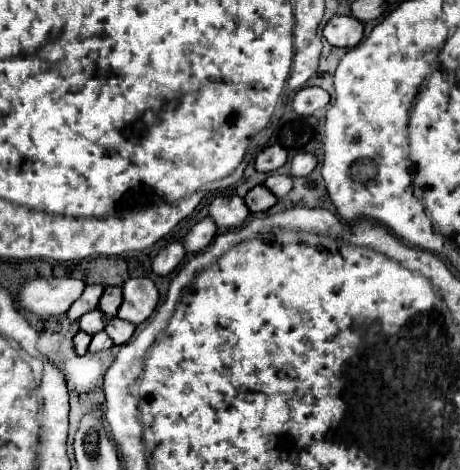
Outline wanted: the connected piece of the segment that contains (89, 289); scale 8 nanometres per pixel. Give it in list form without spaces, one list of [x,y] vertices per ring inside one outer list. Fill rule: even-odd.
[[[94,284],[94,286],[86,286],[86,290],[82,292],[82,296],[70,306],[70,310],[66,312],[66,318],[68,322],[76,322],[80,320],[88,310],[94,310],[98,306],[98,300],[102,296],[102,290],[104,286],[100,284]]]

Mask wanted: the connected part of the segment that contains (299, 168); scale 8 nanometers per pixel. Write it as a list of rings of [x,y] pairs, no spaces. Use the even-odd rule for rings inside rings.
[[[298,152],[292,162],[290,162],[290,176],[294,178],[304,178],[308,176],[312,170],[316,168],[316,156],[314,154],[306,154],[306,152]]]

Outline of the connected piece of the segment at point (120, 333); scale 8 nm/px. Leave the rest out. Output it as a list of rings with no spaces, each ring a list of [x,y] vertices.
[[[112,318],[108,324],[106,324],[106,334],[112,338],[112,342],[114,344],[126,344],[128,340],[130,340],[130,336],[134,334],[134,324],[130,324],[130,322],[124,322],[124,320],[120,320],[120,318]]]

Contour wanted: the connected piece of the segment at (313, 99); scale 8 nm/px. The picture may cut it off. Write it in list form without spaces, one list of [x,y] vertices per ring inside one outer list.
[[[308,86],[308,88],[302,88],[296,92],[292,106],[298,116],[312,116],[316,110],[324,108],[328,102],[330,102],[330,96],[326,90]]]

